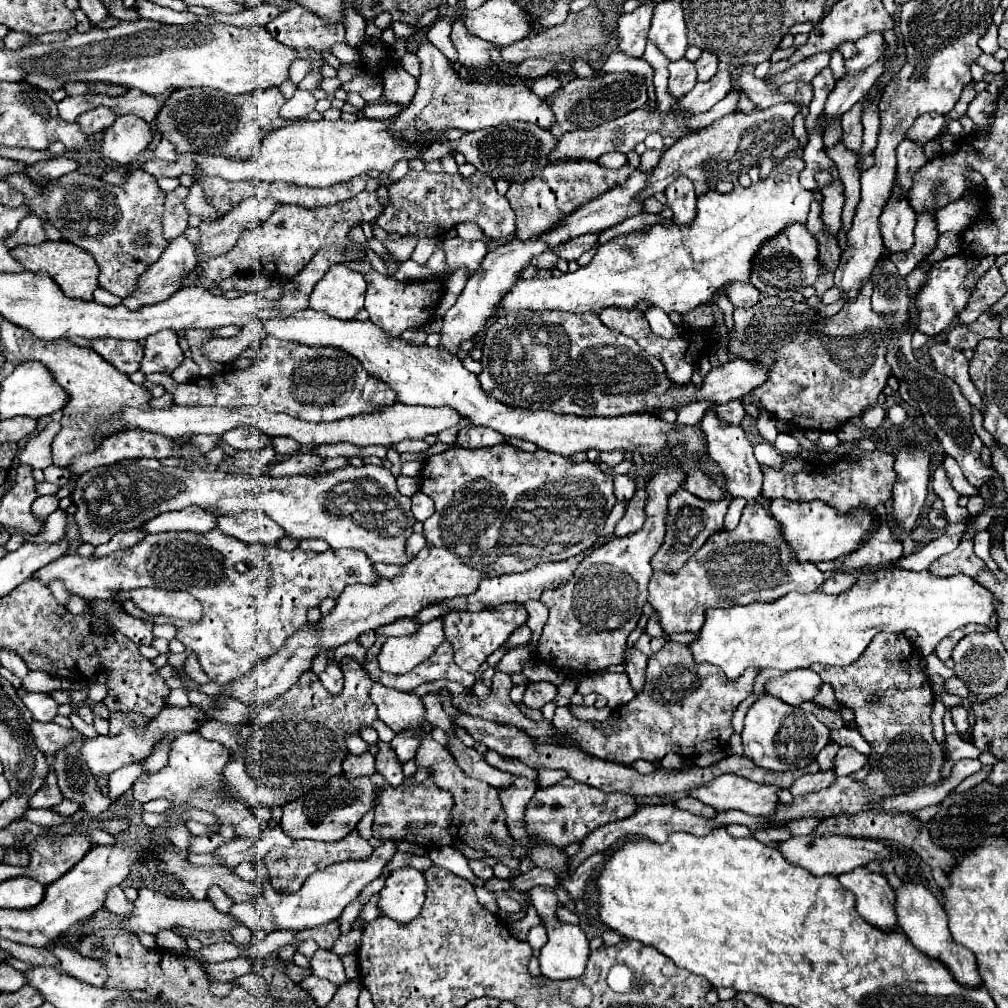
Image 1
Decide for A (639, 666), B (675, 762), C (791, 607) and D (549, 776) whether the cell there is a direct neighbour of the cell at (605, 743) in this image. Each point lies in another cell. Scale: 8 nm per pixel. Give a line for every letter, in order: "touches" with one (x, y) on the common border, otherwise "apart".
A: touches (644, 676)
B: touches (676, 754)
C: touches (719, 667)
D: apart

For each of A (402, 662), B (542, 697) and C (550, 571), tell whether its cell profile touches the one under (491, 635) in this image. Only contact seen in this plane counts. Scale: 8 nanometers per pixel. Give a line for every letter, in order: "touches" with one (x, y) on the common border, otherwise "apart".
A: touches (443, 628)
B: apart
C: touches (488, 608)

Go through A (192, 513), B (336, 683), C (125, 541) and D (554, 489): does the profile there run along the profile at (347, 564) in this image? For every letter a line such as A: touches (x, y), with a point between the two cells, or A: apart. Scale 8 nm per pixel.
A: touches (182, 531)
B: apart
C: touches (120, 549)
D: touches (268, 657)

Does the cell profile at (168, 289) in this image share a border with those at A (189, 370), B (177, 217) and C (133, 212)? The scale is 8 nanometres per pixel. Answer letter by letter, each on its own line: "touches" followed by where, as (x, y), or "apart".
A: apart
B: touches (176, 237)
C: touches (145, 272)

